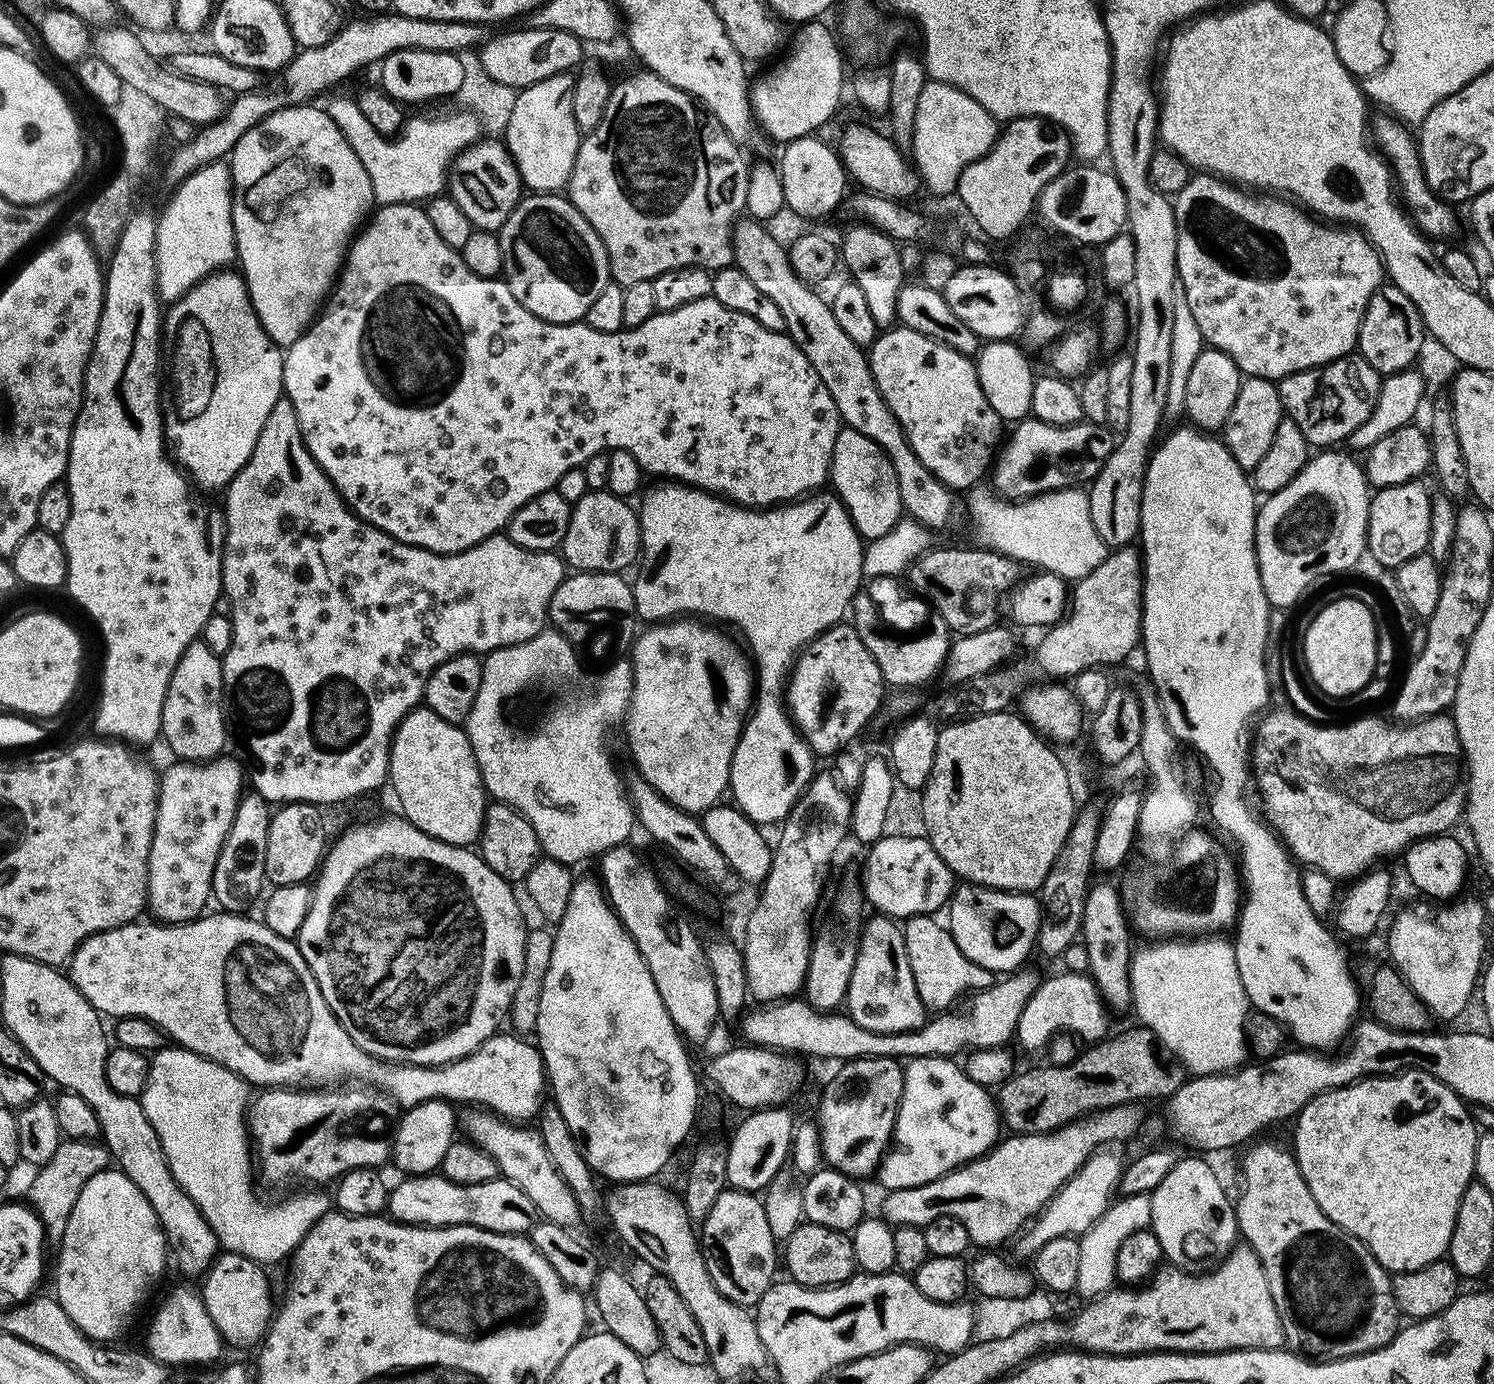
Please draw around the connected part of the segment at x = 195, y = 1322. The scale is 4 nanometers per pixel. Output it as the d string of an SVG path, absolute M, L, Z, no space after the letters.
M176 1288L156 1308L148 1324L148 1355L163 1364L208 1364L226 1348L225 1341L206 1310L201 1293L192 1288Z

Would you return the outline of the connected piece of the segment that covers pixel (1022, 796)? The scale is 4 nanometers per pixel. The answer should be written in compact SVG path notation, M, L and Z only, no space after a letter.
M1015 711L1012 712L988 712L984 716L984 720L980 716L976 716L973 720L964 720L965 718L957 719L955 722L949 723L947 726L949 728L941 727L939 729L936 738L936 753L934 754L934 766L932 767L932 773L928 779L927 784L924 785L922 789L924 797L924 814L925 814L925 830L927 832L927 838L930 843L933 844L934 850L941 855L943 862L950 868L956 878L961 881L967 882L969 884L981 884L987 888L996 888L1000 892L1027 892L1029 894L1035 893L1037 890L1041 889L1043 886L1044 879L1048 874L1050 874L1051 867L1054 866L1054 862L1058 858L1058 854L1062 850L1062 846L1066 842L1066 838L1070 834L1072 829L1072 824L1076 820L1076 814L1078 811L1078 805L1074 794L1070 790L1070 778L1066 778L1066 766L1062 759L1061 753L1056 753L1057 749L1053 747L1051 743L1045 737L1041 736L1027 720L1024 719L1023 715L1017 714Z

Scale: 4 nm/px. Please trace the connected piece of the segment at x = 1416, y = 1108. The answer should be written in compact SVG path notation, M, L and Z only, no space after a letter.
M1405 1070L1391 1076L1370 1076L1354 1084L1348 1084L1344 1088L1331 1088L1329 1092L1321 1092L1305 1108L1300 1109L1295 1117L1295 1124L1294 1155L1302 1170L1302 1178L1306 1178L1306 1186L1310 1186L1310 1194L1314 1194L1314 1202L1318 1202L1326 1218L1330 1218L1351 1236L1357 1236L1389 1274L1413 1272L1422 1266L1434 1263L1447 1253L1450 1234L1454 1230L1454 1218L1458 1214L1458 1202L1462 1202L1462 1194L1466 1186L1473 1183L1476 1174L1476 1141L1478 1139L1478 1125L1473 1113L1454 1089L1430 1074L1415 1070Z

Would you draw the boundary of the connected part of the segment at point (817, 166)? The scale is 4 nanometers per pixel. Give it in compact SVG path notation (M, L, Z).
M809 134L787 141L783 145L784 153L780 156L780 164L778 163L784 208L804 220L820 220L823 216L830 215L839 204L841 207L845 203L849 191L850 177L844 169L839 151L818 137L819 135Z

